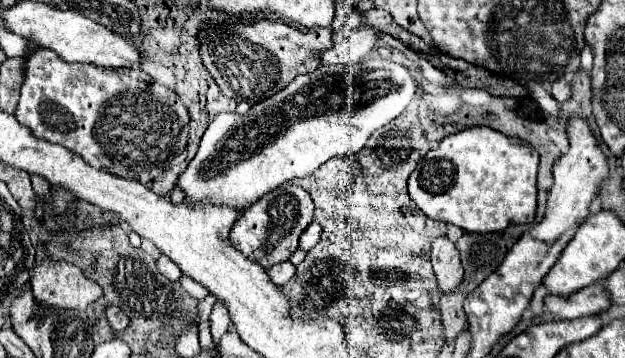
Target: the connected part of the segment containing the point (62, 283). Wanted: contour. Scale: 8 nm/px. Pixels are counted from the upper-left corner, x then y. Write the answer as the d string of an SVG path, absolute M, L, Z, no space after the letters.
M51 258L41 260L39 264L35 264L29 282L31 282L31 288L33 288L35 300L39 304L55 306L55 308L85 310L91 302L95 302L103 294L101 286L95 280L91 280L89 276L85 276L83 268L79 268L71 262L65 262L65 260L51 260Z

